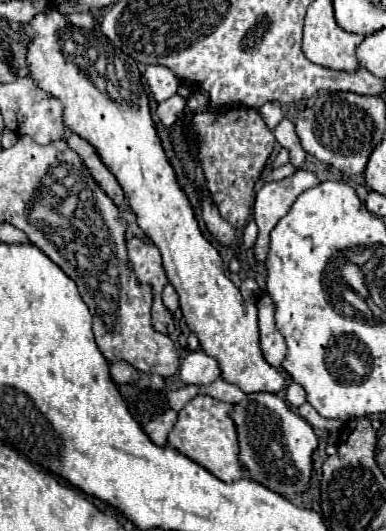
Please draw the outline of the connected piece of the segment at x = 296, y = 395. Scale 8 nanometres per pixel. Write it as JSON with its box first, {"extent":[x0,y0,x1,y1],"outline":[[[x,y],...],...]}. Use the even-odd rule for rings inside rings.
{"extent":[287,383,307,407],"outline":[[[289,383],[287,385],[287,401],[293,405],[293,407],[299,407],[301,403],[305,403],[307,399],[305,399],[305,391],[303,391],[303,387],[299,385],[299,383]]]}

